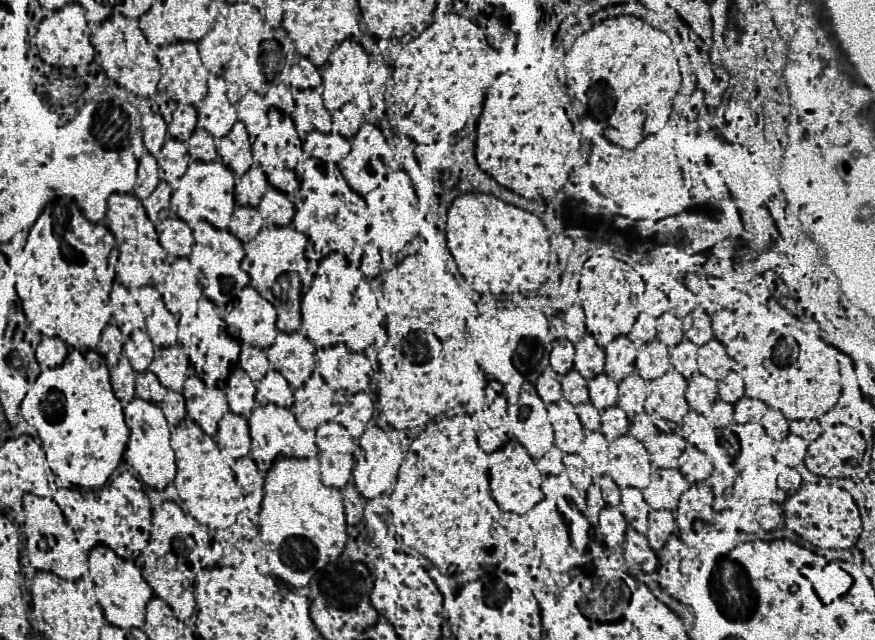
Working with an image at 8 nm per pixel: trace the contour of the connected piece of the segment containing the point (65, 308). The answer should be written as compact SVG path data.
M55 198L51 200L39 220L33 226L31 238L37 238L35 252L25 264L17 270L17 294L23 302L23 314L29 320L31 328L45 334L57 336L71 348L95 350L105 326L113 320L109 292L115 280L115 260L119 258L119 244L111 230L103 224L91 224L81 208L71 198Z

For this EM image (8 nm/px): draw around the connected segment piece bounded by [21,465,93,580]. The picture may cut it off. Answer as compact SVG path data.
M46 465L45 474L49 482L49 488L45 490L45 494L23 494L23 526L21 526L24 540L23 554L29 560L29 564L37 570L53 572L65 580L89 578L87 560L93 548L85 550L81 542L75 538L75 530L63 520L63 514L55 504L55 494L64 487L61 486L60 479Z

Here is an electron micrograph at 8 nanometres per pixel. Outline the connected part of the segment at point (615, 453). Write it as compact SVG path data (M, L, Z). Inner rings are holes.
M621 436L613 442L609 476L617 482L619 488L639 488L645 490L653 480L653 474L659 466L653 464L645 444L633 436Z

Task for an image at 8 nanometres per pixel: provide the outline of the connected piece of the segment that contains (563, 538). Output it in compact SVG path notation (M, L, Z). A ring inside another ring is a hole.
M565 474L561 476L547 476L545 482L543 482L543 494L545 498L535 504L535 508L531 508L531 512L525 514L525 520L529 524L529 528L533 530L537 542L537 550L539 550L539 558L543 562L543 566L551 572L551 574L557 574L557 572L567 572L571 568L577 568L577 566L583 566L589 562L589 552L581 552L575 544L573 544L573 536L569 532L569 522L567 518L563 516L561 508L559 508L559 498L561 496L569 496L571 494L571 482L567 480Z

